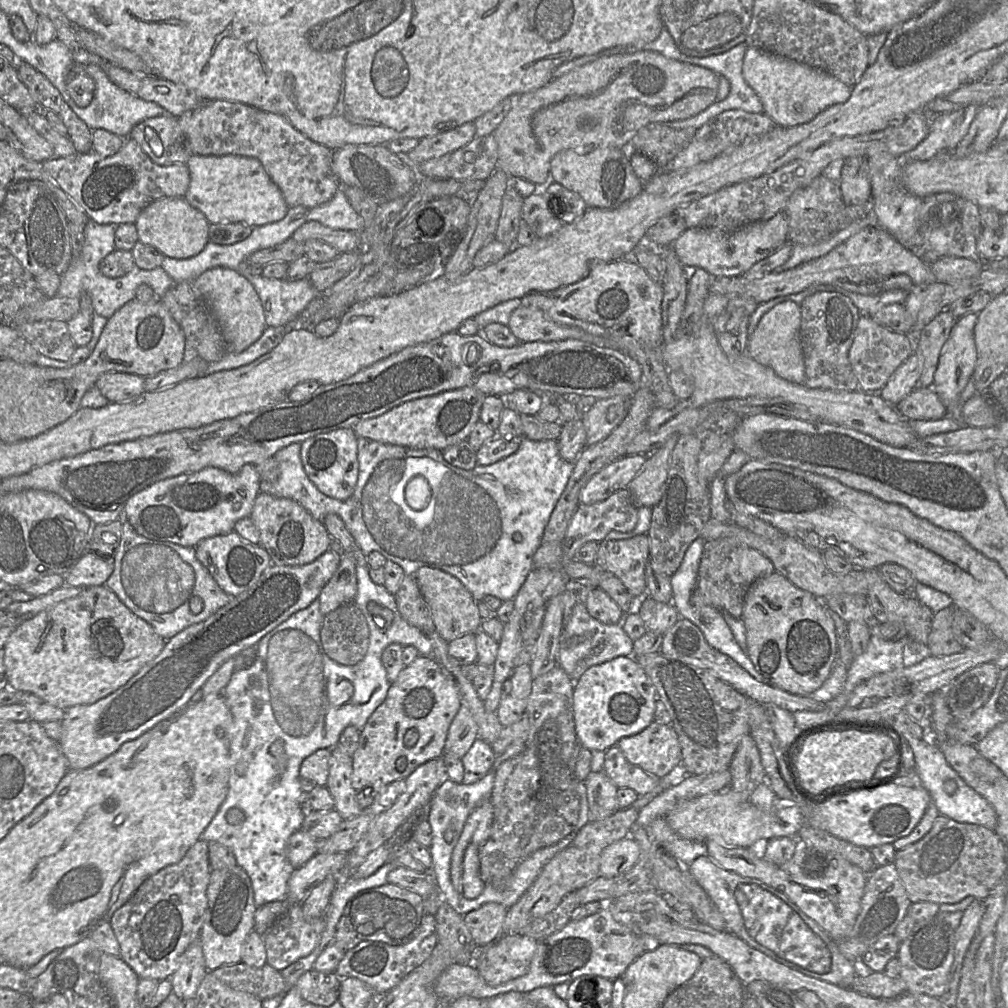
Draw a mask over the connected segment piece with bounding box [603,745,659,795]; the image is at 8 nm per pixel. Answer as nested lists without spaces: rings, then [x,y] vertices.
[[[617,745],[605,751],[603,771],[617,788],[630,788],[638,795],[652,791],[659,778],[631,764]]]

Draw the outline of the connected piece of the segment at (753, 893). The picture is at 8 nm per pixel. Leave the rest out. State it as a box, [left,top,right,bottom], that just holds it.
[735,884,831,974]

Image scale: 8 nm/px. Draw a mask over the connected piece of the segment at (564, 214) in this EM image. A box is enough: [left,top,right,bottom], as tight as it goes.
[546,182,587,224]

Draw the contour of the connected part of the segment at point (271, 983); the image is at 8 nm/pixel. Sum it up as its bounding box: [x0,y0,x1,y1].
[212,961,290,1001]

